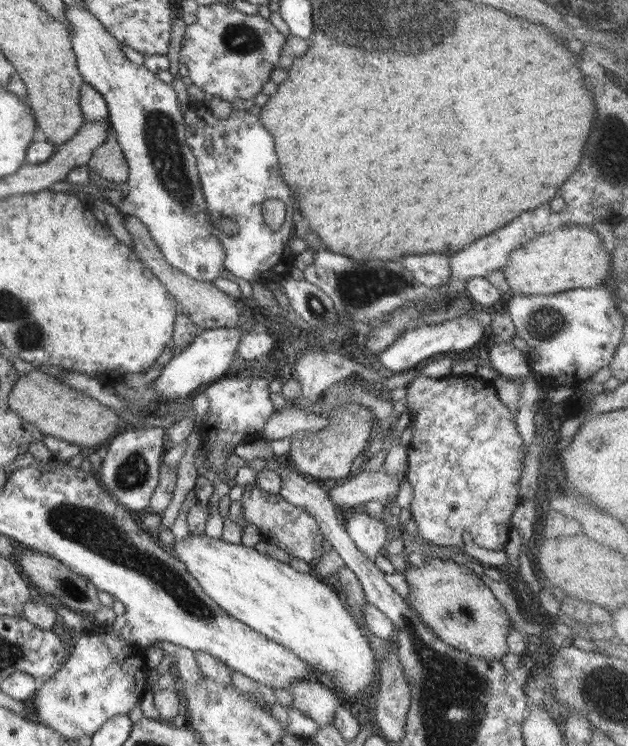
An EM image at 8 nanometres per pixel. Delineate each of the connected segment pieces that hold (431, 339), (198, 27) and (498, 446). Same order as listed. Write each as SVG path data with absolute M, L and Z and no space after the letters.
M469 311L460 318L445 320L441 323L428 324L424 323L418 327L406 329L395 341L388 350L384 350L380 354L380 362L390 371L395 373L402 373L406 369L415 367L424 359L436 356L436 354L444 354L444 352L456 352L472 348L484 332L484 326L480 325L476 319L472 319L470 314L474 313Z
M228 3L198 5L195 14L196 22L185 26L179 51L179 61L188 69L192 85L201 88L207 97L223 99L231 104L242 99L255 99L262 93L264 84L270 81L272 72L279 68L281 50L287 38L268 19L259 14L247 15Z
M418 375L406 387L406 400L408 401L408 412L412 413L412 421L409 426L412 431L412 438L408 446L408 469L405 477L410 482L414 490L414 498L411 501L411 519L418 527L419 542L428 546L454 546L463 549L465 545L472 542L485 550L503 550L508 542L509 534L514 527L510 523L510 518L516 507L521 503L518 497L519 480L523 469L521 469L521 458L524 450L524 441L517 429L517 410L504 404L496 394L491 382L477 377L459 377L449 375L443 378L430 378L427 375Z

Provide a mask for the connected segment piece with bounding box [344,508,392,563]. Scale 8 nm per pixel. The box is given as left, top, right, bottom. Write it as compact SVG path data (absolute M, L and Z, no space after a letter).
M363 508L352 513L352 517L344 525L356 547L374 563L376 555L385 552L386 540L388 540L386 529L391 522L387 513L384 513L383 519L376 519L376 517L370 517Z

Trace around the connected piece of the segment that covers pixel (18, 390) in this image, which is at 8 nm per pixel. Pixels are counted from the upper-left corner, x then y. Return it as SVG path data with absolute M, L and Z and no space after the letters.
M41 371L20 375L8 395L6 406L26 422L33 424L43 435L54 436L91 450L116 434L120 424L120 414L117 411L62 384L56 376Z

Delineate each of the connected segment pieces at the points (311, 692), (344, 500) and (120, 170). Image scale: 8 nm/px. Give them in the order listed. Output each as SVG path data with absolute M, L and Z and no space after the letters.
M314 679L295 680L287 691L292 696L290 707L308 715L319 728L333 724L336 710L345 703L328 683Z
M383 468L376 471L362 470L349 480L336 484L327 490L330 500L340 508L364 506L370 500L385 502L388 497L396 498L400 479L389 475Z
M112 127L108 130L106 142L94 150L92 157L86 164L89 169L106 180L117 183L126 182L129 179L129 168L126 157L116 140L116 134Z

